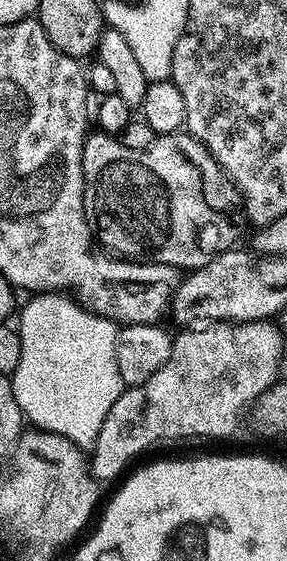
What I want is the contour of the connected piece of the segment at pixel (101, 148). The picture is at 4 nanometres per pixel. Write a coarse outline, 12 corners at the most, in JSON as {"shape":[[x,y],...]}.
{"shape":[[189,132],[82,145],[97,245],[189,272],[235,249],[240,195]]}

